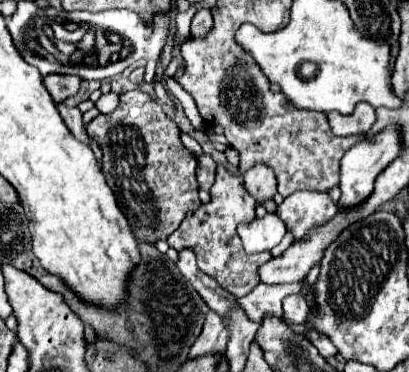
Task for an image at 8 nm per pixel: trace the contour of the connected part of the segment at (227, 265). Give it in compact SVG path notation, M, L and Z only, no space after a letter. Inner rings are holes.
M216 164L216 194L212 192L212 200L208 204L202 204L190 218L180 224L174 234L168 236L168 244L178 252L180 248L192 248L196 254L196 264L204 274L212 276L232 296L246 296L260 282L258 266L272 258L270 252L248 254L242 248L240 236L236 232L236 226L240 222L250 222L254 218L254 208L256 200L246 192L242 178L228 172L226 166Z

